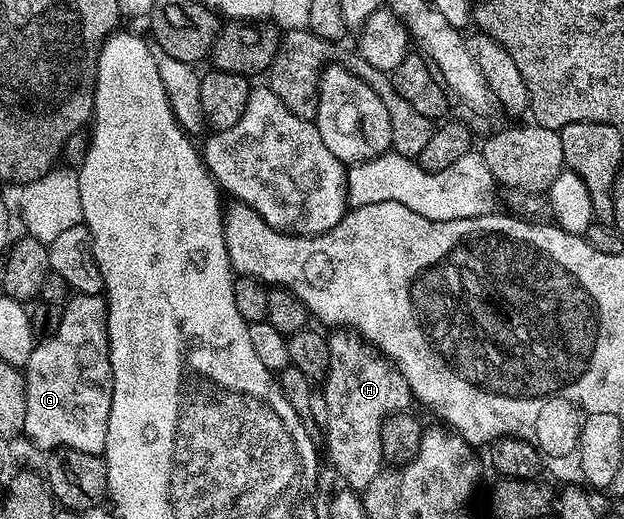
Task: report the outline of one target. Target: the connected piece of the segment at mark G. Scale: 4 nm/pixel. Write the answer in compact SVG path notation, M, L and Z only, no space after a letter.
M73 294L63 304L62 325L54 337L39 340L30 353L30 361L22 369L26 385L26 425L24 435L44 453L57 447L78 449L82 453L103 456L106 449L106 429L110 425L112 400L112 366L108 352L108 304L103 294Z

